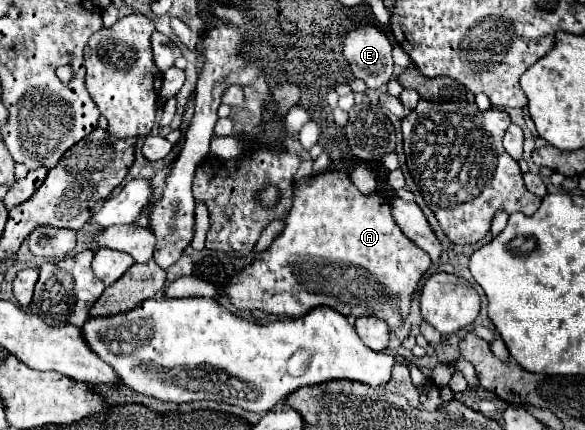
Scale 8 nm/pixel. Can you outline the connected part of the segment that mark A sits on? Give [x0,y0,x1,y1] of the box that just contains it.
[163,169,431,329]

